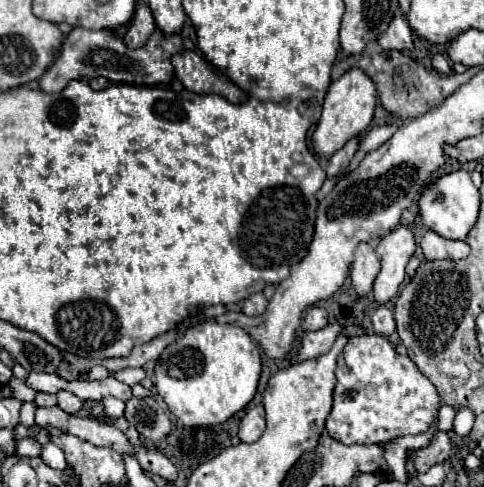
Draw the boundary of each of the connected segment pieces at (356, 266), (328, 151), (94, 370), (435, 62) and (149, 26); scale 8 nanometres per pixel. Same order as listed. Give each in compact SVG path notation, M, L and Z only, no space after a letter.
M362 242L354 252L354 262L350 268L352 286L358 296L366 296L372 290L372 284L374 284L378 272L380 272L380 260L378 260L374 248L370 244Z
M350 68L346 70L338 80L334 80L326 92L324 98L324 108L322 108L322 116L318 120L318 126L314 130L312 142L314 142L314 150L318 152L318 156L322 158L330 158L336 150L340 150L350 138L366 132L368 124L372 122L374 116L374 108L376 108L376 84L372 82L372 78L368 78L368 74L364 74L364 70L360 68Z
M94 364L88 372L80 372L78 380L104 380L108 376L110 376L110 372L106 368L100 368L100 364Z
M436 54L436 56L432 58L432 66L434 66L434 70L436 70L440 76L448 76L448 74L452 72L448 60L446 60L442 54Z
M140 4L130 26L128 26L128 32L124 36L124 42L130 46L130 48L138 48L138 46L144 46L146 40L150 38L150 34L156 30L156 22L154 22L154 16L152 16L152 10L148 4Z

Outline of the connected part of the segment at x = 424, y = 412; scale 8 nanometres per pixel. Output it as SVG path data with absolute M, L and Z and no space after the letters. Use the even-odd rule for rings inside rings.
M364 334L350 338L342 354L338 356L334 404L326 420L326 430L342 444L386 444L398 436L426 432L430 422L436 418L438 408L440 396L436 392L436 386L416 368L410 358L400 356L384 336Z

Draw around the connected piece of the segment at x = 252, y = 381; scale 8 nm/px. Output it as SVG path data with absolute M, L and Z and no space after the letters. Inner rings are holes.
M208 320L188 328L172 346L166 346L154 368L154 386L184 426L216 426L254 398L260 368L260 348L246 330Z

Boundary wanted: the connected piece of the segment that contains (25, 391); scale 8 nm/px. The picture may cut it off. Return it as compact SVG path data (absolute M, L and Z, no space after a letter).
M12 375L8 386L12 388L12 397L20 400L21 402L34 402L37 392L32 388L26 386L23 380L16 378Z

